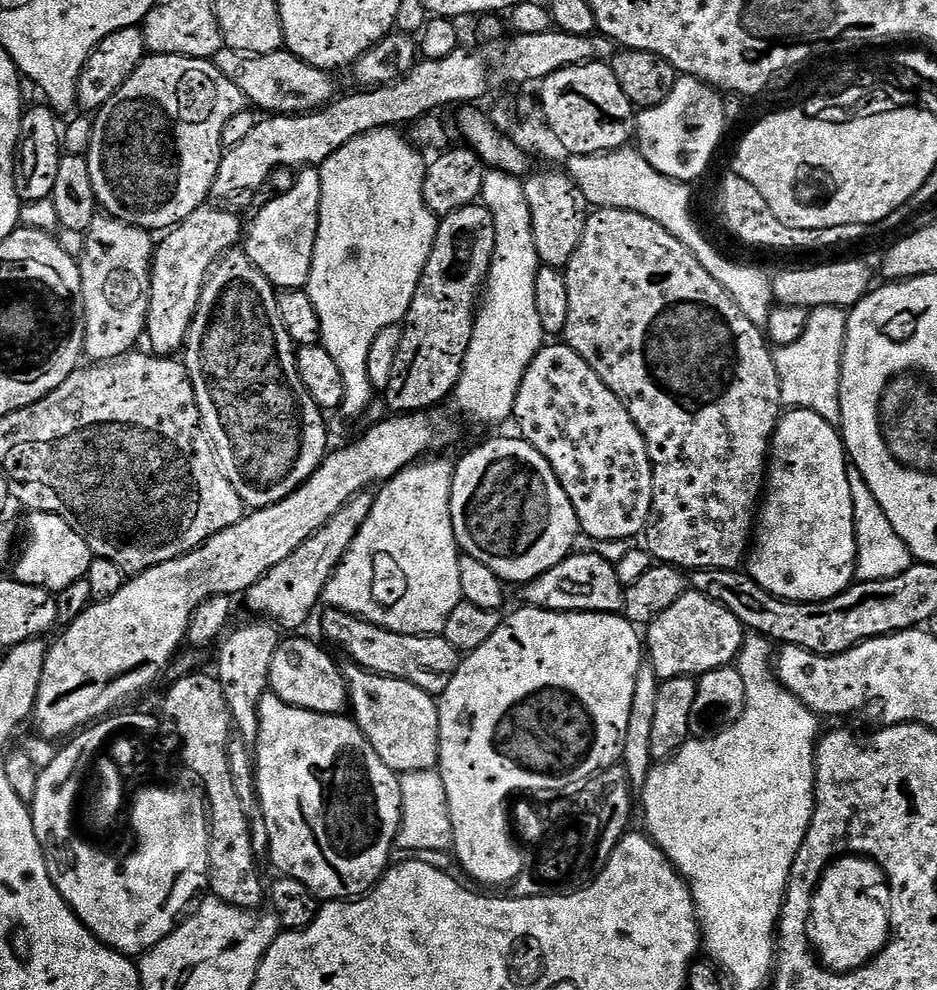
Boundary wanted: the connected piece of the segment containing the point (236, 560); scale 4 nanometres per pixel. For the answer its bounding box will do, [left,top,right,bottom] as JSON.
[34,410,460,740]

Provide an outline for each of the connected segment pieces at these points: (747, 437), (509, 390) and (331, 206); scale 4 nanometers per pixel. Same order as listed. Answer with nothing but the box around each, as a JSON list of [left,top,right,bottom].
[[562,208,782,570],[454,171,546,424],[306,127,438,416]]

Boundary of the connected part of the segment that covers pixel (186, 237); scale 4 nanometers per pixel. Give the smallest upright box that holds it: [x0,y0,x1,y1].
[146,206,242,357]

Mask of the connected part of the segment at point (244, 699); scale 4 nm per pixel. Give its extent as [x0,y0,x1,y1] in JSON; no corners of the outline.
[214,618,282,749]

